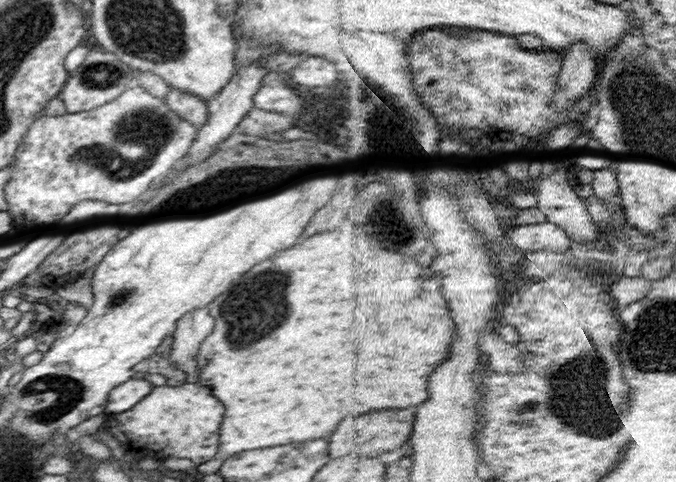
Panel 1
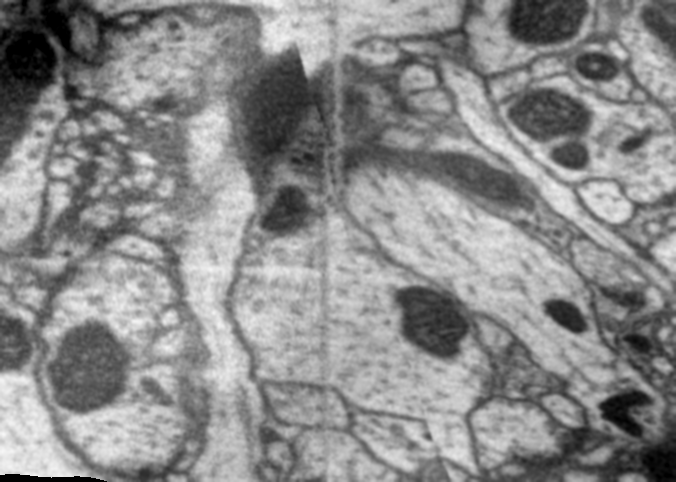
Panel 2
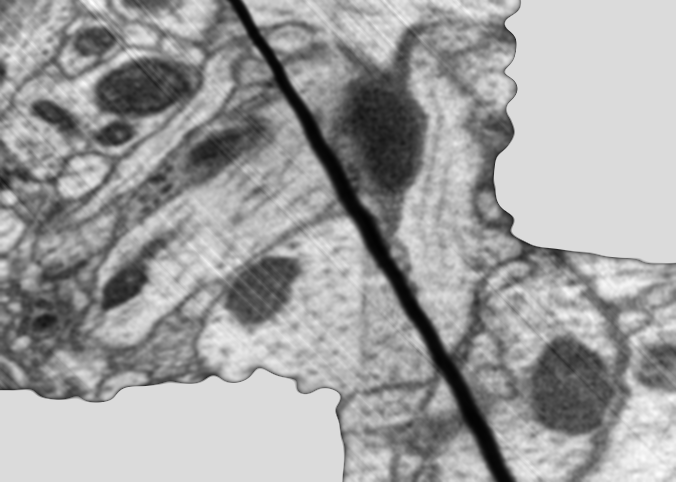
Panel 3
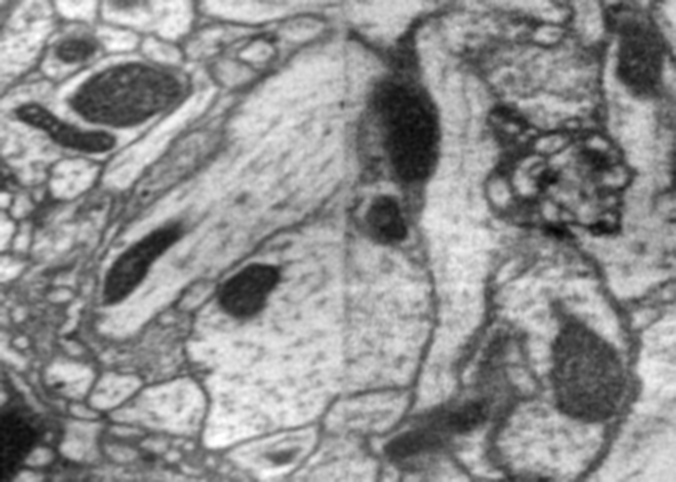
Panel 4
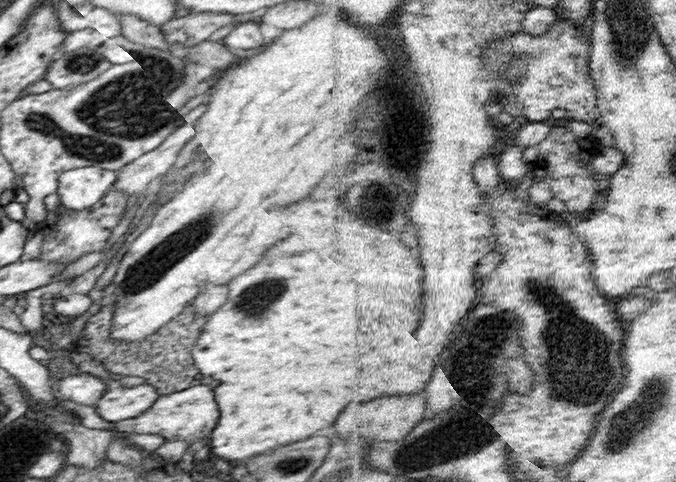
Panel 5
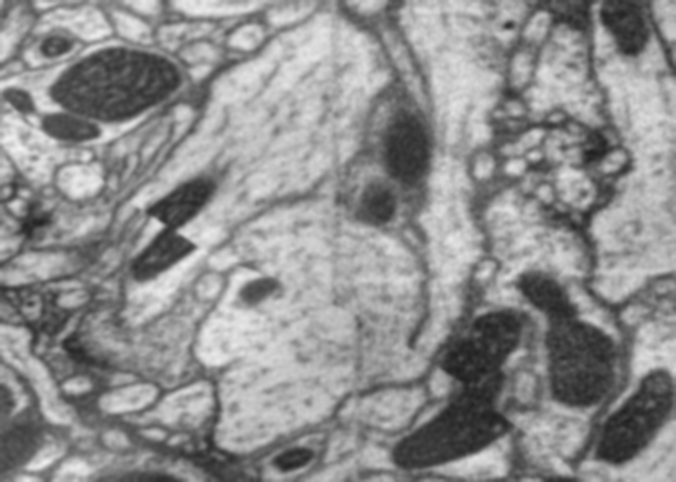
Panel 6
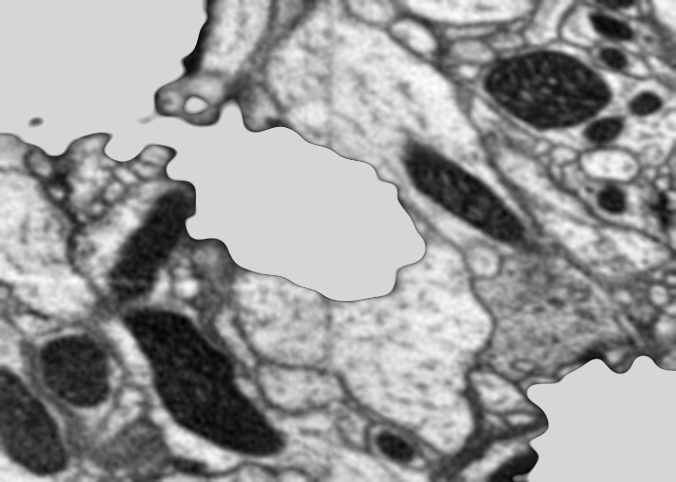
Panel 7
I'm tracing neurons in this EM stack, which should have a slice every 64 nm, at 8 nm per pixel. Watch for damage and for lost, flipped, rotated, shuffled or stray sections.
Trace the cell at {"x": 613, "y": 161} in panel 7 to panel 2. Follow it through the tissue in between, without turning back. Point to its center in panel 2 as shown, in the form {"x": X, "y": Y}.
{"x": 604, "y": 199}

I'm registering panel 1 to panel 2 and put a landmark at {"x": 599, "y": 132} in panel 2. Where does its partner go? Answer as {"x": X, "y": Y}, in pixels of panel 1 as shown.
{"x": 91, "y": 147}

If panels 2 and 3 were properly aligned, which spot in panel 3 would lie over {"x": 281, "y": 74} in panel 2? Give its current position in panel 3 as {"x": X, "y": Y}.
{"x": 376, "y": 99}

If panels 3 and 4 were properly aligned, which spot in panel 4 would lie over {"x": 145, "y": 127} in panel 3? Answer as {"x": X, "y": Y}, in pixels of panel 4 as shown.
{"x": 132, "y": 134}

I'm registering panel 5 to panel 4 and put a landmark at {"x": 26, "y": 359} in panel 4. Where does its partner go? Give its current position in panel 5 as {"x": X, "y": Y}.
{"x": 37, "y": 371}

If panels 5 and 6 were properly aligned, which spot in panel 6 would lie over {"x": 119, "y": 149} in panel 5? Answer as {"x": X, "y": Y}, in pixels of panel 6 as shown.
{"x": 97, "y": 129}

